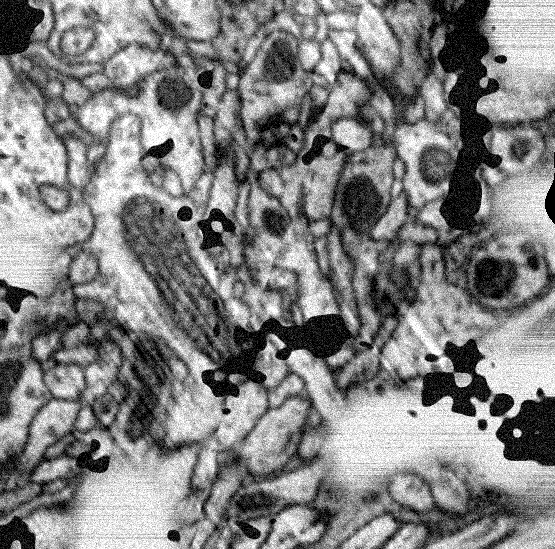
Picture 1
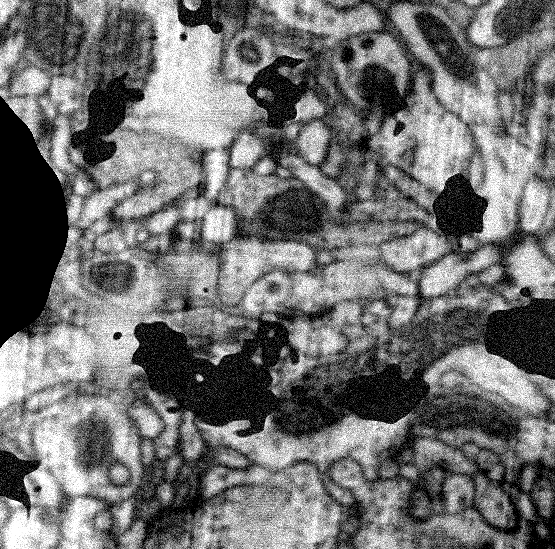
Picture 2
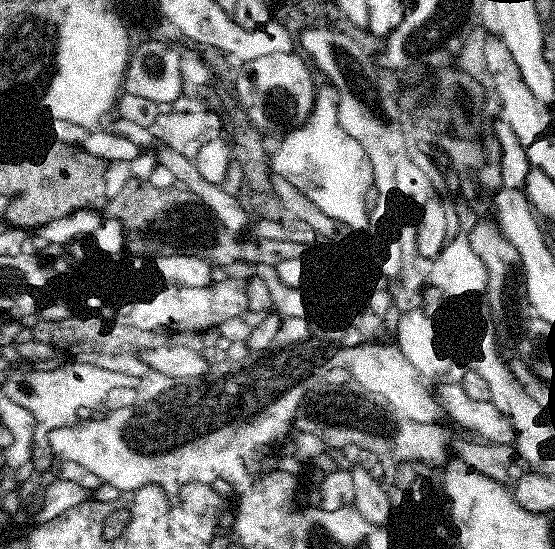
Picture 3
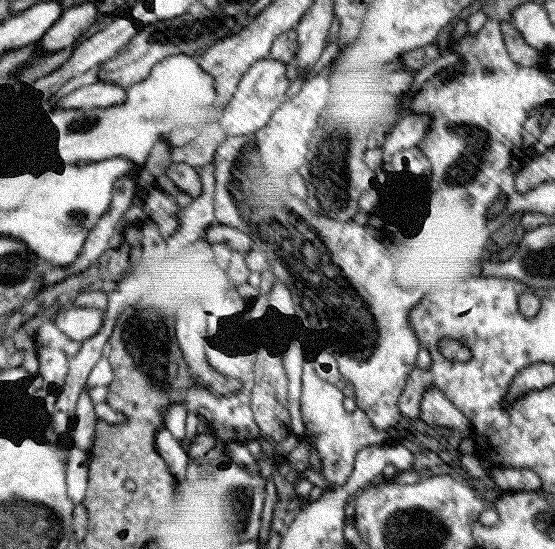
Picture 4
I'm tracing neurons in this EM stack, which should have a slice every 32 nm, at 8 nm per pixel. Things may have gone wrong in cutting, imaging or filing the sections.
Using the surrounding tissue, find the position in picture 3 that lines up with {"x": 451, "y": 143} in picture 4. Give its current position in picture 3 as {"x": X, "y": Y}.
{"x": 349, "y": 533}

